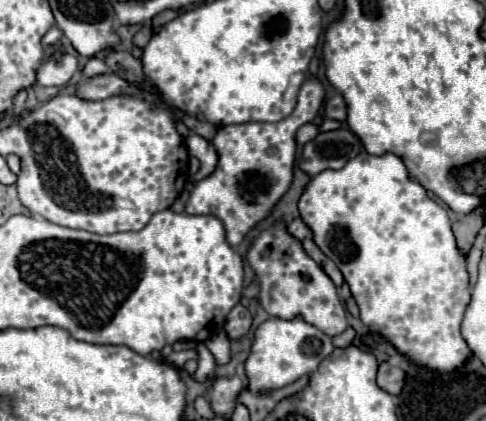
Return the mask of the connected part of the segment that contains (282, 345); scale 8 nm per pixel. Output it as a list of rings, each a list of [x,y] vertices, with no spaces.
[[[270,318],[258,326],[256,338],[252,344],[252,352],[246,360],[246,374],[250,378],[250,390],[274,390],[296,382],[300,376],[310,374],[318,368],[318,362],[326,358],[334,350],[332,338],[320,332],[316,326],[296,318],[296,320],[282,320]]]

